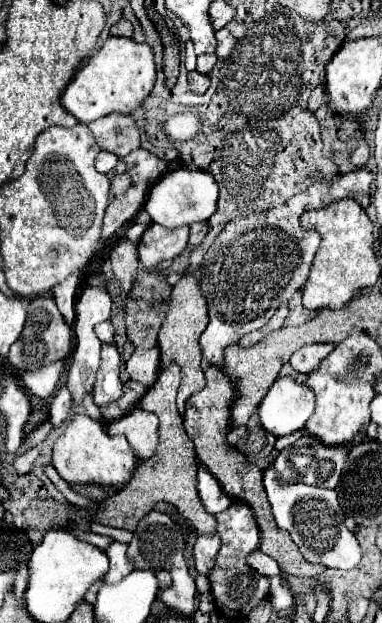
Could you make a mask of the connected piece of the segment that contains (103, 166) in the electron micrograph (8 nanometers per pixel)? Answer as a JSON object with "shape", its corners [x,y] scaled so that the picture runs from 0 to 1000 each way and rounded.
{"shape":[[[264,242],[264,246],[254,249],[254,255],[249,255],[249,268],[254,268],[254,274],[280,278],[280,274],[291,274],[291,271],[306,265],[306,258],[312,258],[312,252],[301,252],[296,246]]]}

